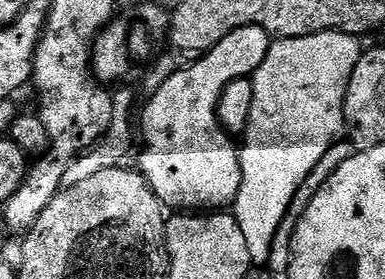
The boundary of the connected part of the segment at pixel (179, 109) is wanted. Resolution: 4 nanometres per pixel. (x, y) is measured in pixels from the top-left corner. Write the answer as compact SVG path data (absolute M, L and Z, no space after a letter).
M256 26L237 28L206 54L169 76L169 80L148 97L151 99L143 110L143 155L137 166L164 207L176 206L174 209L179 212L219 212L234 203L243 183L240 147L231 143L232 135L219 122L218 102L231 81L254 75L255 69L265 60L272 41L272 35Z

